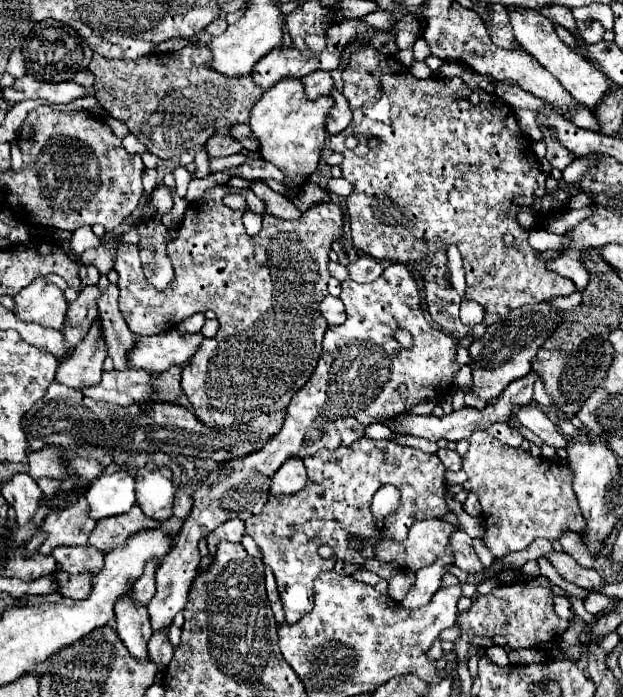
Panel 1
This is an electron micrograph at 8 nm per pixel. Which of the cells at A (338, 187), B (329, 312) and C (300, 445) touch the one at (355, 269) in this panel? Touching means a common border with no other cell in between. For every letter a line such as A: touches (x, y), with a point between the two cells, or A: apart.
A: apart
B: apart
C: touches (368, 282)

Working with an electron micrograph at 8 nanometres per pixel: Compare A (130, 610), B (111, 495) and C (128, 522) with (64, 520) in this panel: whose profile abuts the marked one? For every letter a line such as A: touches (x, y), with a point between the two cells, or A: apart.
A: apart
B: touches (87, 508)
C: touches (91, 531)

